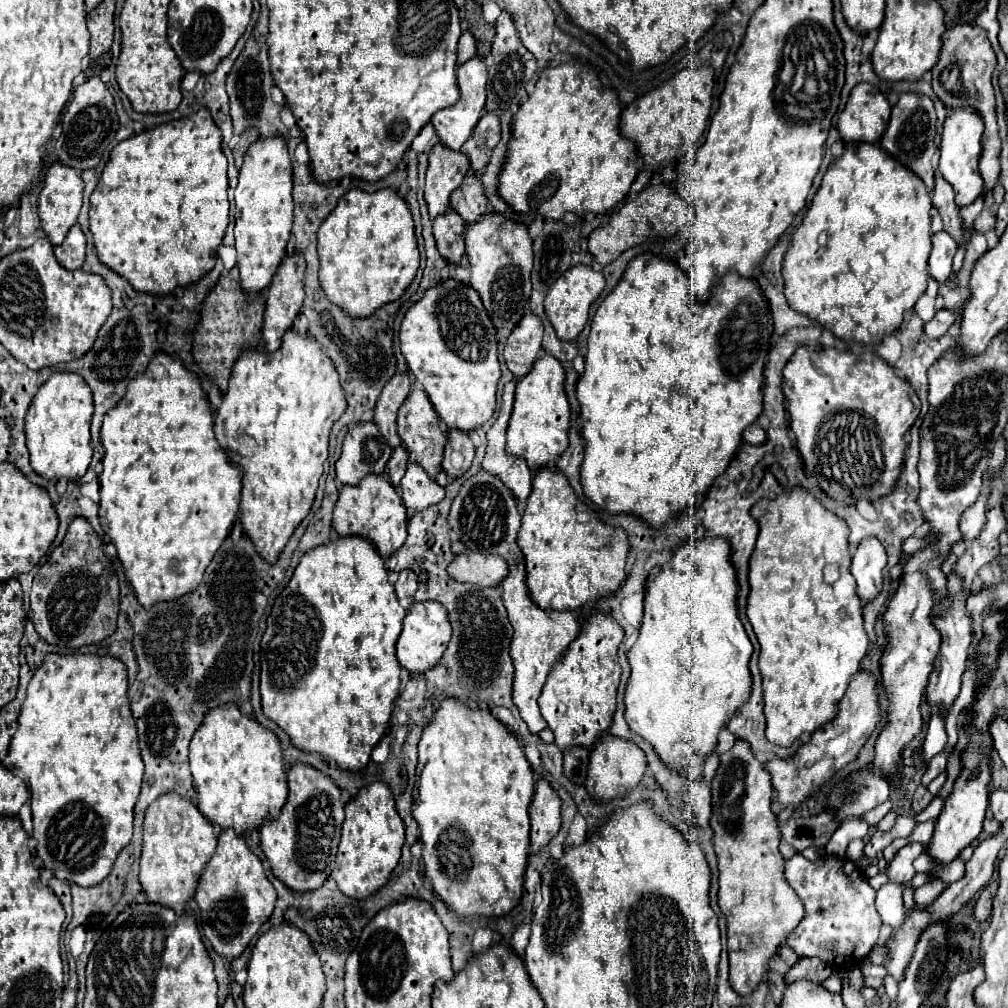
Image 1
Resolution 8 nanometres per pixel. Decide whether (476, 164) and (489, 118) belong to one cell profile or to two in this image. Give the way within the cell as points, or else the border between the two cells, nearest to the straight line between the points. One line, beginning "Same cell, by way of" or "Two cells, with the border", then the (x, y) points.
Same cell, by way of (480, 160), (480, 135)

